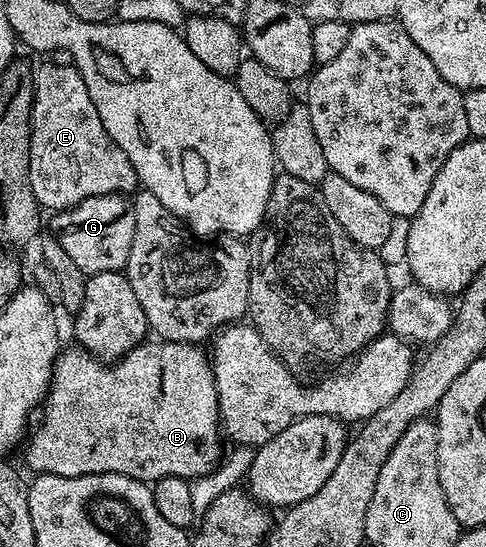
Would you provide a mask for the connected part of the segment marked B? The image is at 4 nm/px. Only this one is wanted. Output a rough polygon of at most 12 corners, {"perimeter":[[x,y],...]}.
{"perimeter":[[199,344],[60,351],[32,473],[207,476]]}

